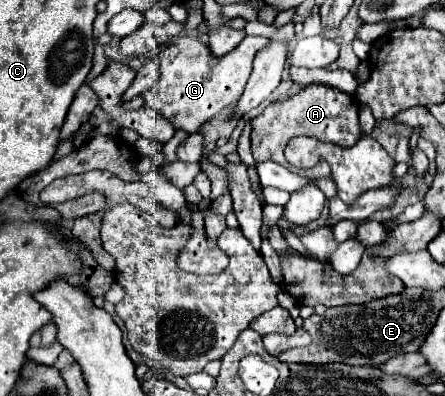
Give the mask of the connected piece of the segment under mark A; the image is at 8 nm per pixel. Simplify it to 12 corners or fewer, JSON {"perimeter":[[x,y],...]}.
{"perimeter":[[309,85],[251,119],[255,161],[285,161],[293,137],[361,137],[359,101]]}

